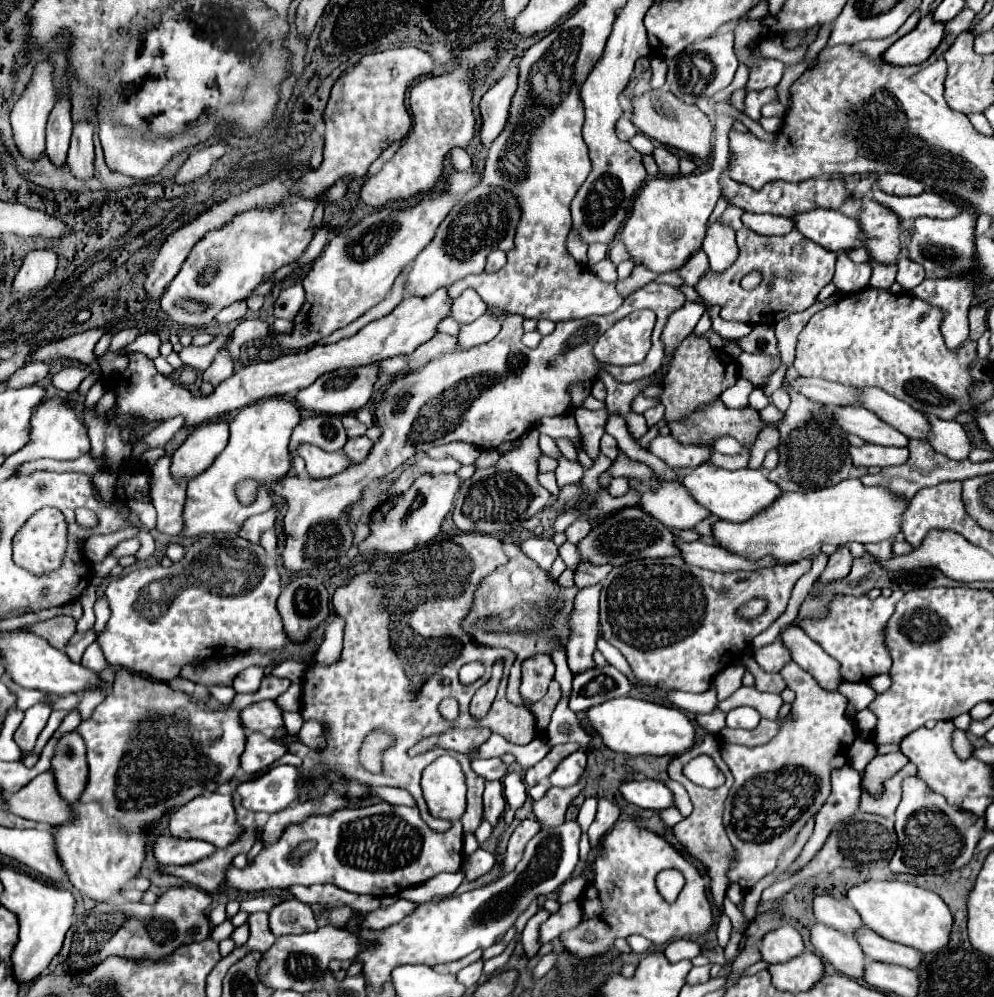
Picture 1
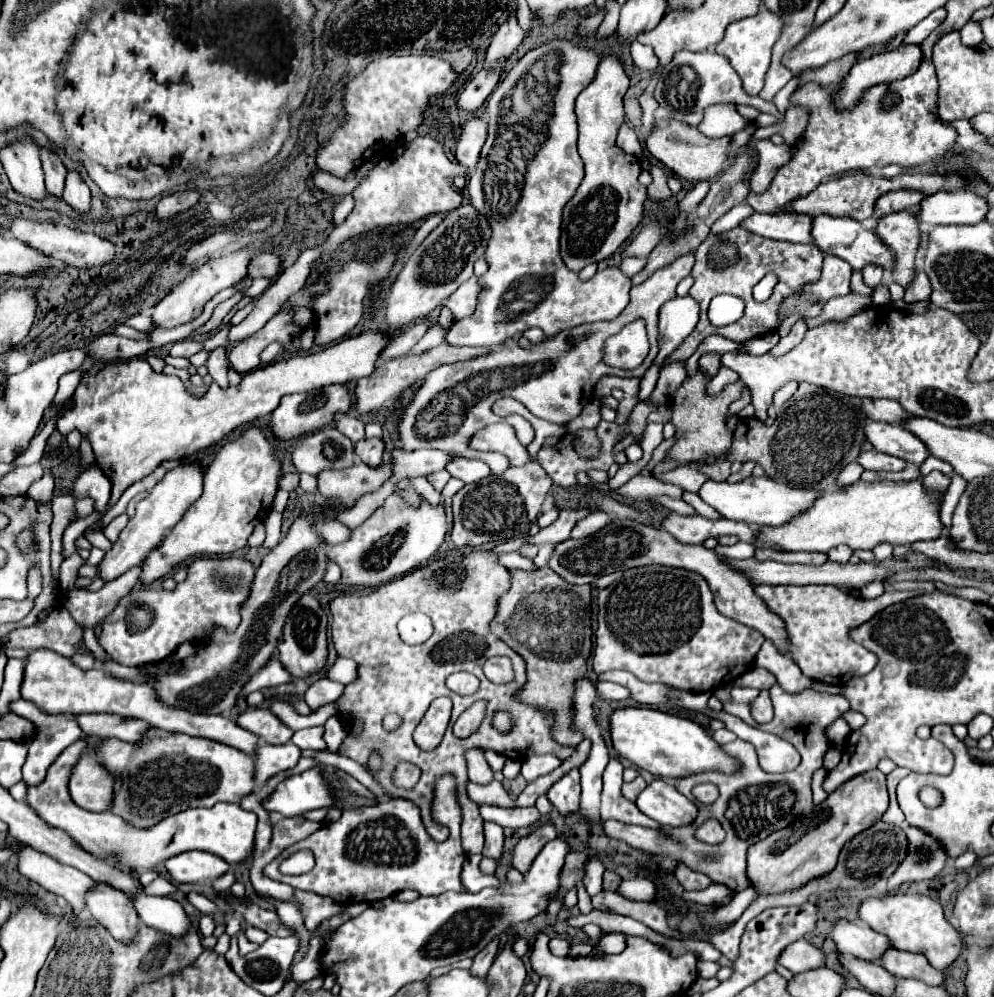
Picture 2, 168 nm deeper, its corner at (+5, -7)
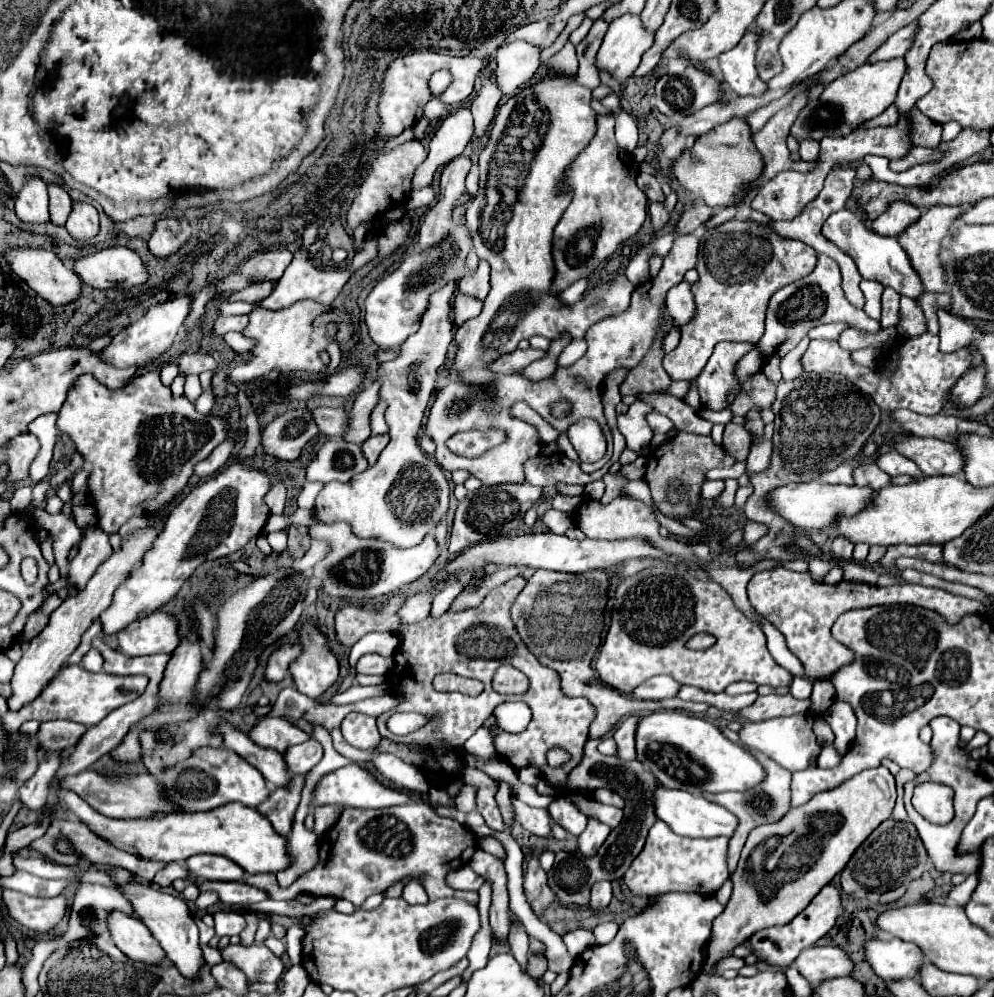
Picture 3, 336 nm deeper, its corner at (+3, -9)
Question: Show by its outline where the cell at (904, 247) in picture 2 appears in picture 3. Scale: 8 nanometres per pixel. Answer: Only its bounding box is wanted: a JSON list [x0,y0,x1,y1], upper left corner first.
[898,205,962,291]

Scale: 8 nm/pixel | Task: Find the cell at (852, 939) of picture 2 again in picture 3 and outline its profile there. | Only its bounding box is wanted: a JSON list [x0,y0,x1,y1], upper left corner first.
[864,937,924,981]

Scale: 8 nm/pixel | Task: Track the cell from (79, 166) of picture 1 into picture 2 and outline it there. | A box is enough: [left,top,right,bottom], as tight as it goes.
[62,171,90,215]

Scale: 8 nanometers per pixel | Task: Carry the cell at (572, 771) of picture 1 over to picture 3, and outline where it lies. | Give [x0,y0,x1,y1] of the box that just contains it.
[548,795,586,835]

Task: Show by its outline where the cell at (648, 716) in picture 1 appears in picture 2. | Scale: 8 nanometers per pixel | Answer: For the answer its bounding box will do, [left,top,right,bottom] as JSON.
[610,707,740,779]

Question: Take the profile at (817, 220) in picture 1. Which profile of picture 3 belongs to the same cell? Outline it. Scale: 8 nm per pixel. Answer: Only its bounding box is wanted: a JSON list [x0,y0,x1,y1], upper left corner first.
[822,209,924,299]

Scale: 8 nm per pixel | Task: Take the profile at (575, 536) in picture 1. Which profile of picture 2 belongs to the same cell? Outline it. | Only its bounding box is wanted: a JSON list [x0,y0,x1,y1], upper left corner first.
[572,511,612,539]

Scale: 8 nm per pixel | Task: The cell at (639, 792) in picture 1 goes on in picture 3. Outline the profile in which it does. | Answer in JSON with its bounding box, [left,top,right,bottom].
[654,787,738,837]

